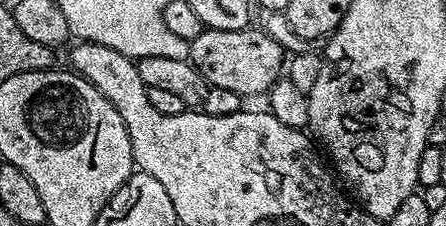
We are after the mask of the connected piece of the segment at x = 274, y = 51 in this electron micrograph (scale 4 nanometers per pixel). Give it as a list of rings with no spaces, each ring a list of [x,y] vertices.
[[[247,27],[240,31],[220,31],[219,29],[203,28],[200,35],[190,42],[190,56],[188,58],[191,65],[200,71],[200,75],[206,81],[207,86],[223,89],[224,91],[236,91],[239,97],[249,99],[257,93],[265,94],[269,91],[274,82],[279,80],[281,71],[284,69],[284,57],[282,61],[282,45],[274,37],[269,37],[266,33],[261,33],[255,27]]]

